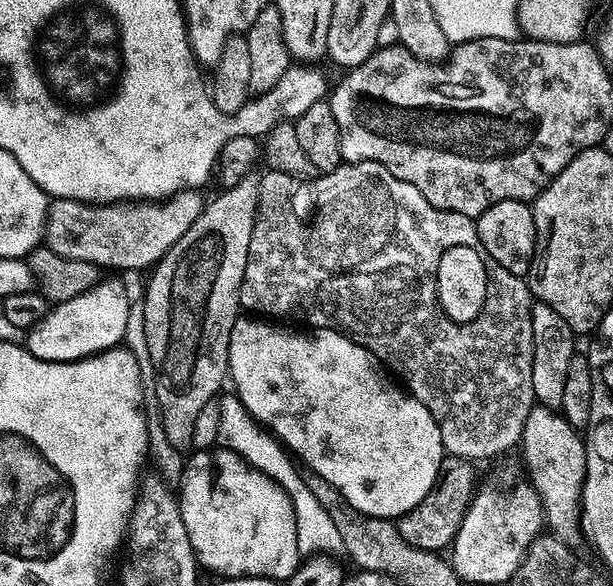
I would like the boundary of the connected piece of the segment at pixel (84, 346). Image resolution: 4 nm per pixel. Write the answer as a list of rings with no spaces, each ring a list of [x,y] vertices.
[[[103,283],[87,291],[86,294],[78,294],[78,298],[70,298],[66,302],[49,307],[46,318],[38,322],[33,328],[27,329],[26,347],[34,358],[53,360],[54,362],[66,362],[67,360],[85,360],[88,356],[95,356],[98,352],[104,352],[107,348],[115,348],[123,341],[126,334],[126,322],[130,297],[124,293],[120,284]]]

